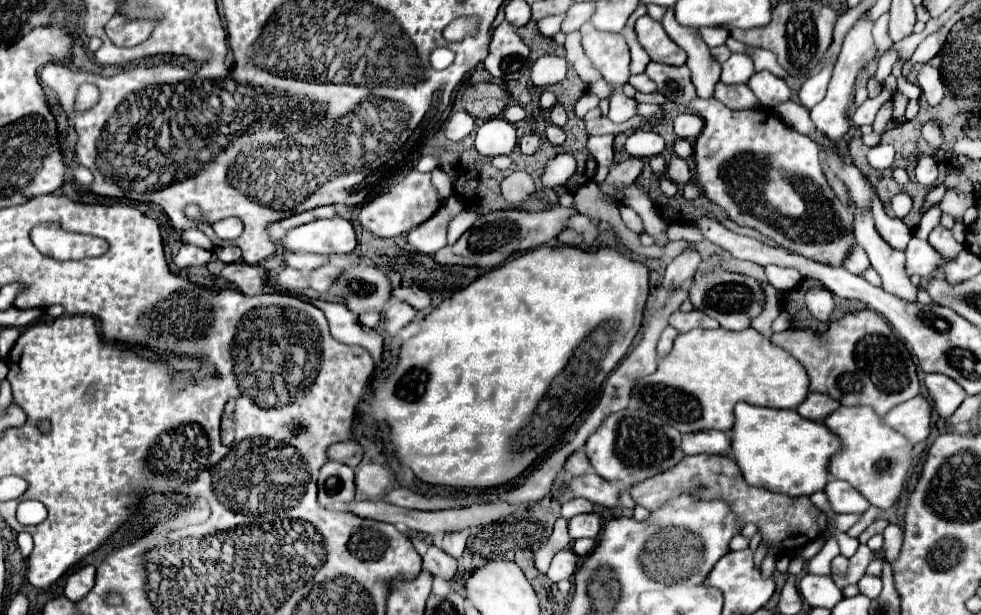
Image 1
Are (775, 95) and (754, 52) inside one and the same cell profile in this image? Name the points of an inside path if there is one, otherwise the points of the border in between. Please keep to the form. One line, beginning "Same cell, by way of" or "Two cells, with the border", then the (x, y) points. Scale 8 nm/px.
Two cells, with the border (756, 72), (767, 70), (773, 73), (774, 76), (780, 77), (781, 79), (785, 80)

